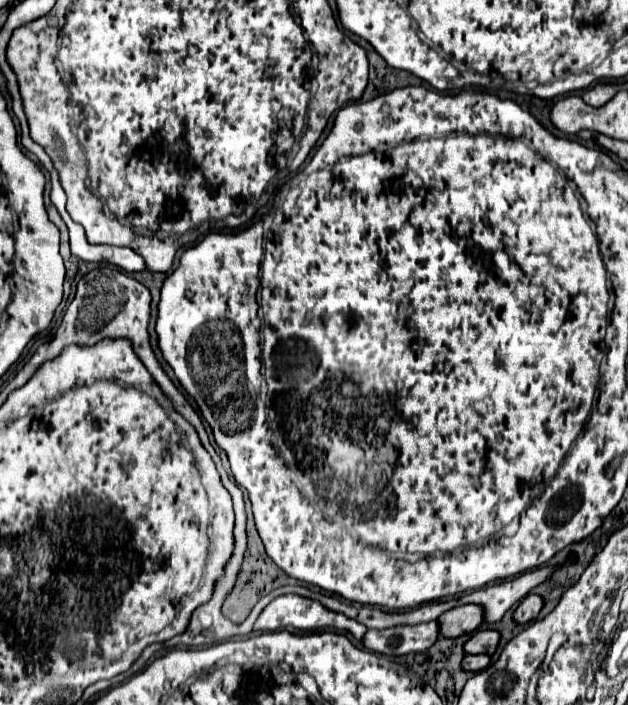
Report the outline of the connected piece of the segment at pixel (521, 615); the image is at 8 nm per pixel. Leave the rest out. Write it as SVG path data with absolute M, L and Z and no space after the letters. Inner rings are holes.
M530 593L518 605L518 609L514 613L514 619L518 623L528 623L528 621L532 621L532 619L538 617L538 613L542 611L542 607L544 607L544 599L540 595L536 595L536 593Z

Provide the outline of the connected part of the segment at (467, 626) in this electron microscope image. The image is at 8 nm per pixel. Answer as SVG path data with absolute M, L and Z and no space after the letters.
M460 605L452 611L446 611L440 619L442 637L460 637L476 631L484 623L482 605Z

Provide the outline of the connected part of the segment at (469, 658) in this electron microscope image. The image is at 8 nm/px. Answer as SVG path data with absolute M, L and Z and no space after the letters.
M466 655L464 657L464 669L466 671L482 671L484 667L490 665L490 655Z

